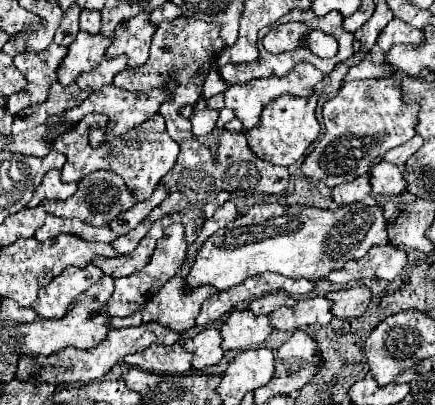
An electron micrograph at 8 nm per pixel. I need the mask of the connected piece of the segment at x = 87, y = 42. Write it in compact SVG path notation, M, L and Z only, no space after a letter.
M79 32L75 42L69 46L69 54L63 58L61 66L57 68L59 82L63 86L69 86L77 80L79 74L93 72L93 68L97 68L97 62L103 60L109 44L111 44L111 38Z

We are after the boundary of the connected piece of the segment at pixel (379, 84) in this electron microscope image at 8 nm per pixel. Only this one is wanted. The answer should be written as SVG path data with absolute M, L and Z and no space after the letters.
M395 76L385 80L343 82L339 94L323 106L325 134L303 160L303 174L329 188L355 180L381 162L387 150L405 144L417 134L417 114L419 104L403 100L403 90Z

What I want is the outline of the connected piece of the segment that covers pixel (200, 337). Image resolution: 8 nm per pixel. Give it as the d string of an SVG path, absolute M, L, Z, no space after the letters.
M207 328L199 332L195 338L185 340L183 348L193 352L191 366L195 370L203 370L217 364L225 354L221 348L221 332L217 328Z

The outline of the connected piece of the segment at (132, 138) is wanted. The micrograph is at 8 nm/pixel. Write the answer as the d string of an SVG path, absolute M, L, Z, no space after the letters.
M89 114L73 130L55 138L53 150L67 156L67 162L61 170L61 174L63 174L61 178L65 182L79 182L83 176L91 174L95 170L109 170L109 172L119 174L125 180L129 192L133 196L137 196L139 202L147 200L151 196L153 188L157 188L159 180L173 168L173 164L177 160L177 154L179 154L179 144L175 140L171 140L171 136L167 134L163 116L155 114L149 120L145 120L145 124L133 128L133 132L127 132L125 138L109 140L109 144L103 144L101 148L93 148L91 142L89 142L91 130L93 128L105 130L107 126L109 126L109 122L105 120L105 116Z

